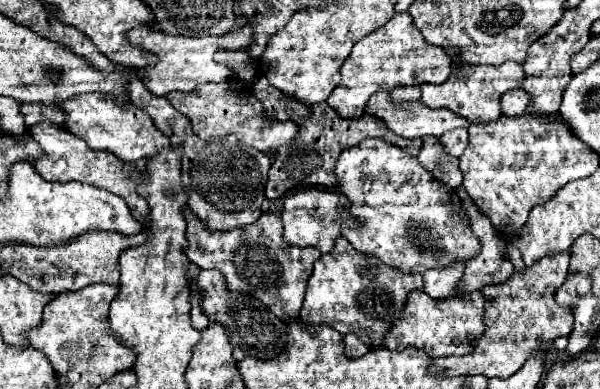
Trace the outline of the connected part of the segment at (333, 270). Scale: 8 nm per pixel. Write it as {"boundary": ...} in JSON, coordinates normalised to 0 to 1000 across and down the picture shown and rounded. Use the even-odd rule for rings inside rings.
{"boundary":[[[568,609],[552,650],[538,650],[525,671],[502,789],[502,825],[522,841],[545,835],[565,856],[592,856],[612,892],[628,897],[638,887],[645,851],[672,815],[678,763],[692,743],[705,743],[702,707],[675,707],[618,656],[592,645]]]}

